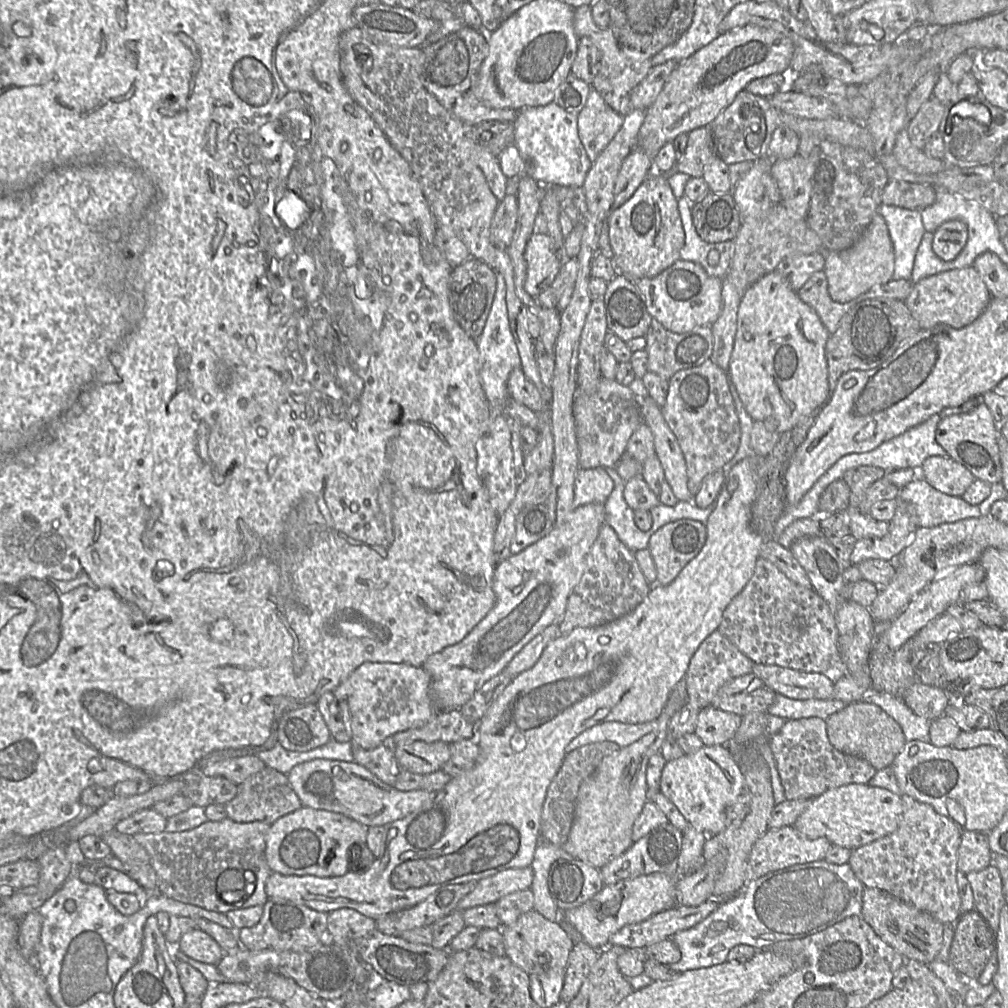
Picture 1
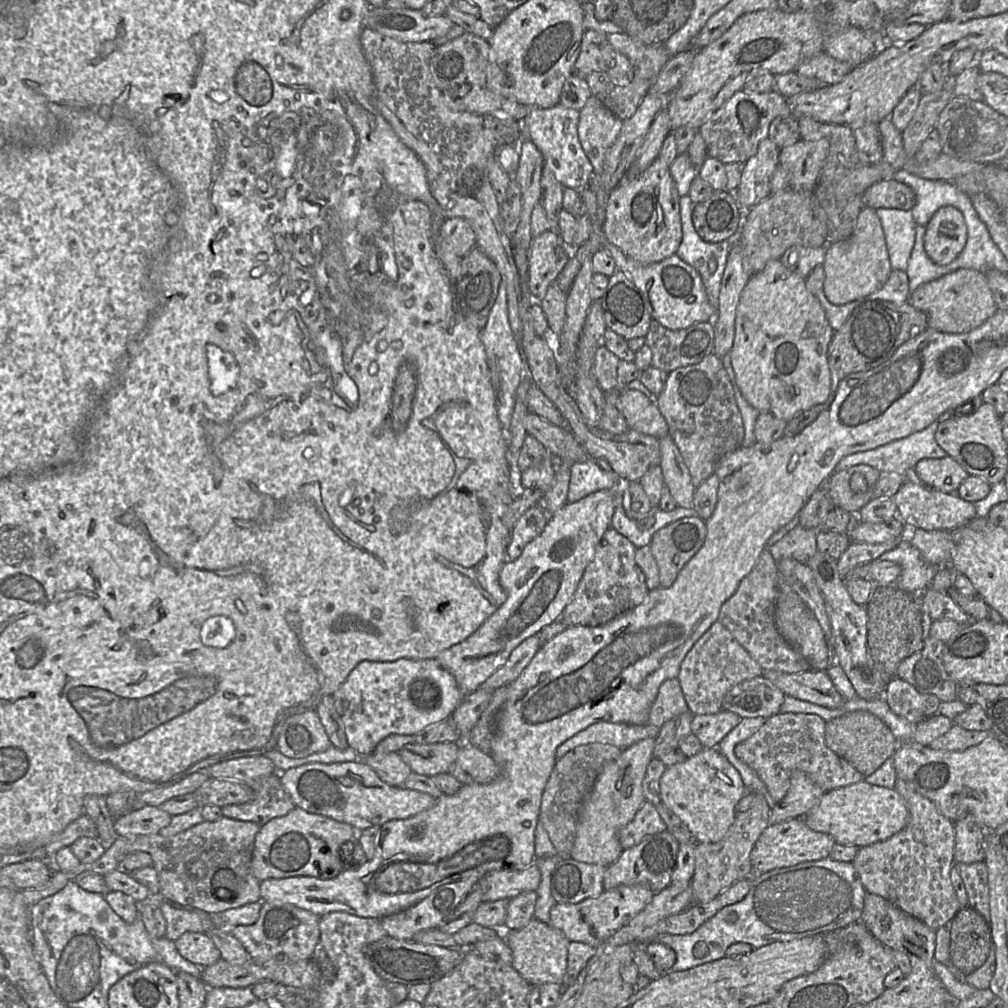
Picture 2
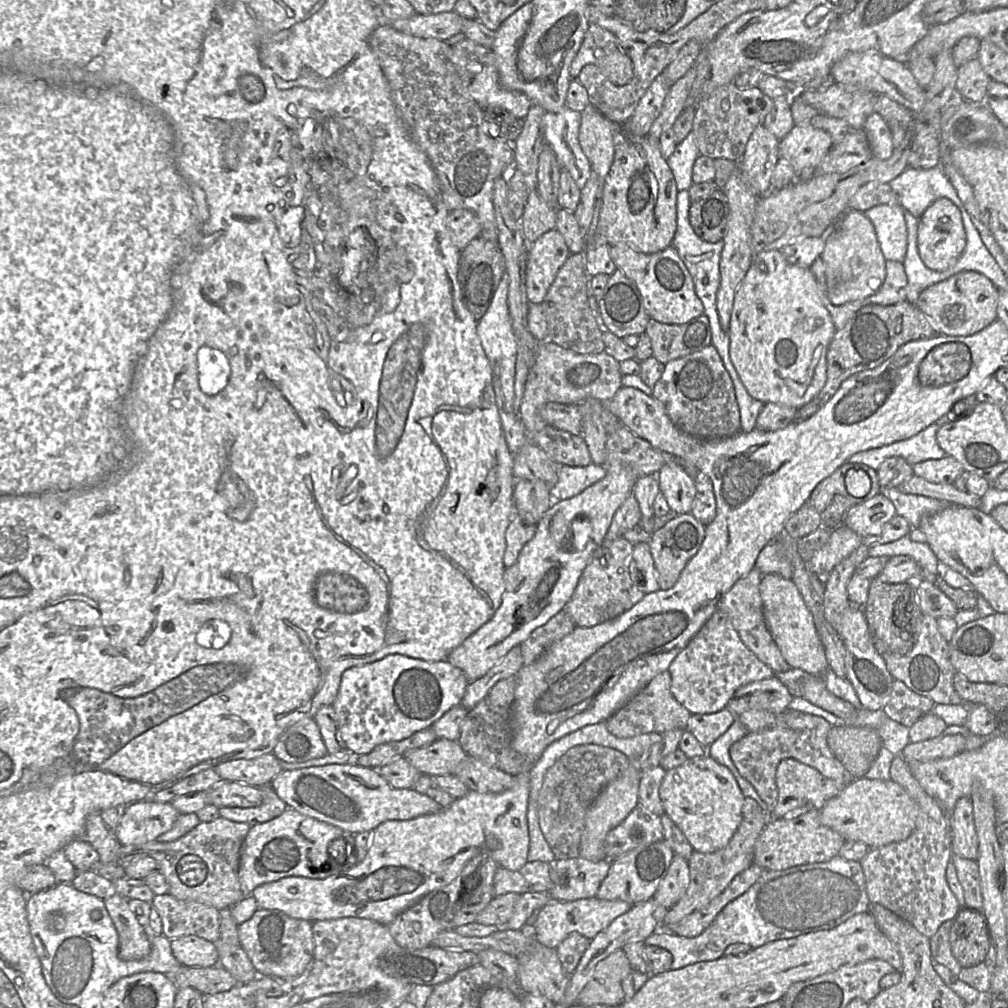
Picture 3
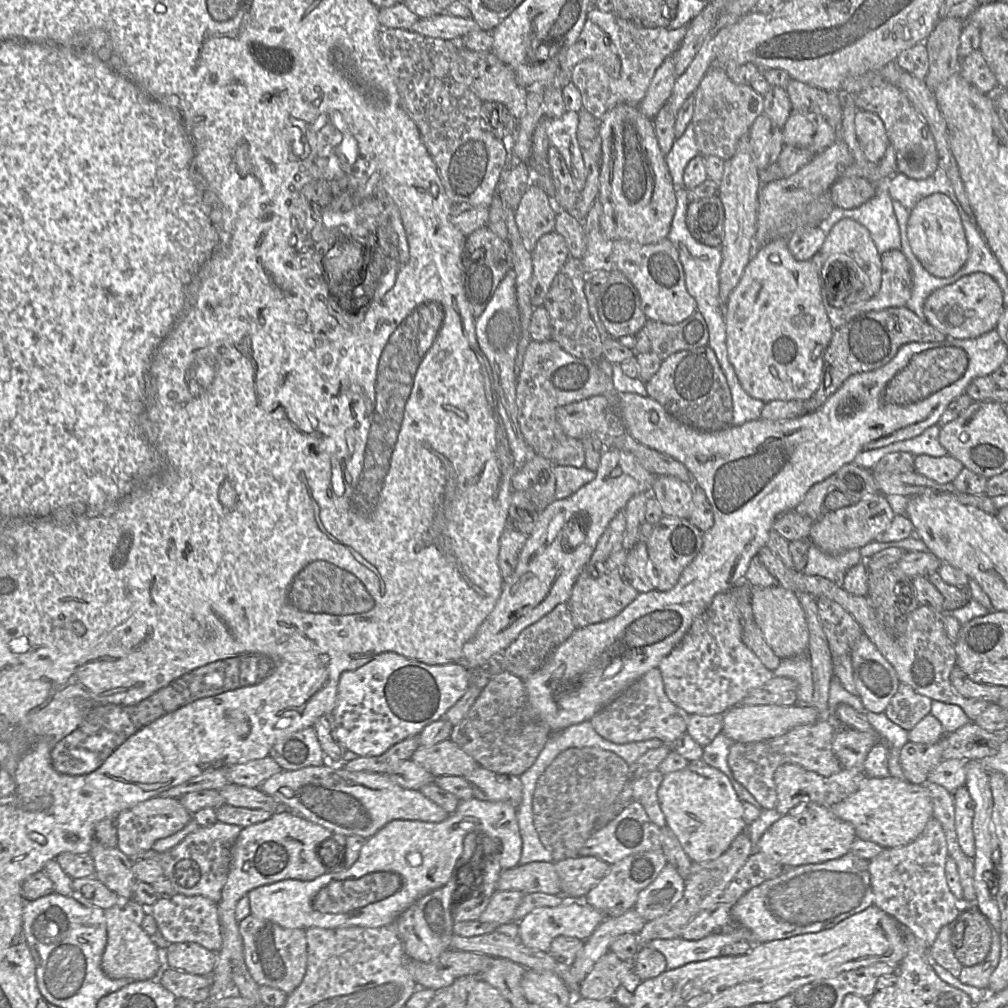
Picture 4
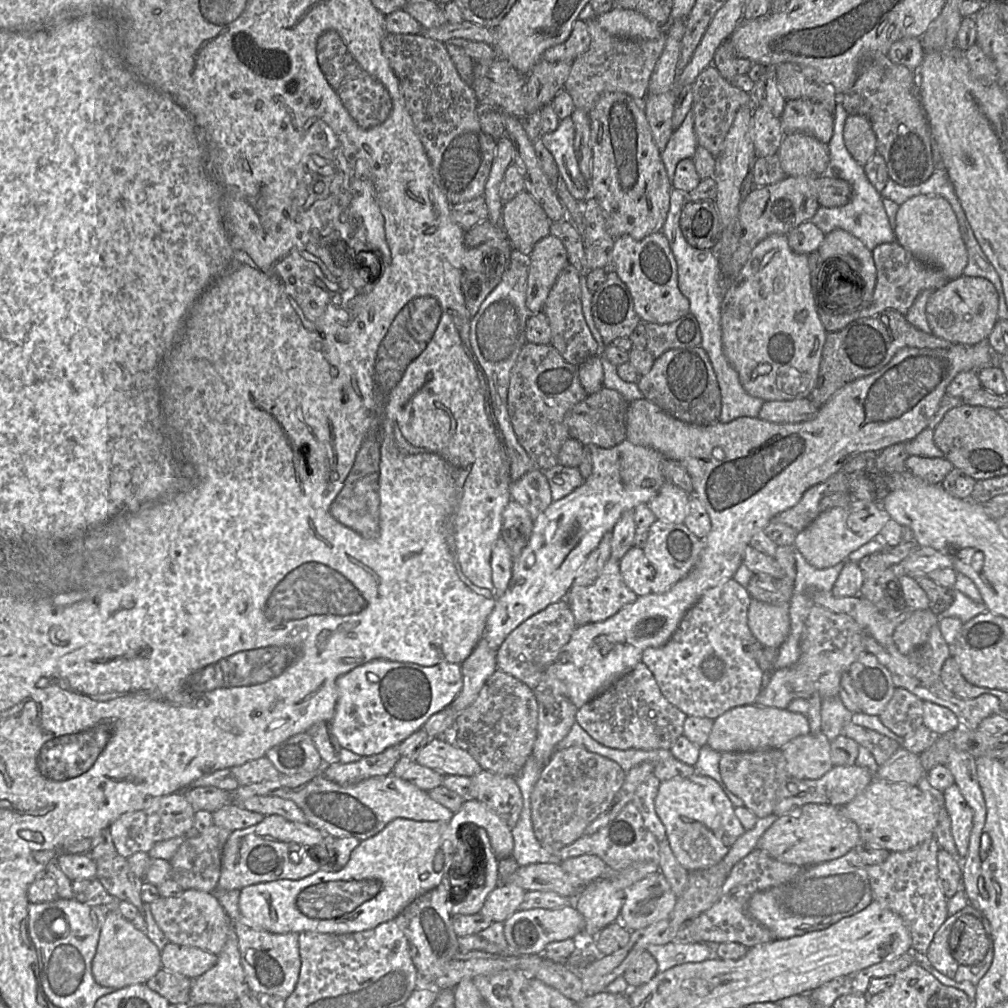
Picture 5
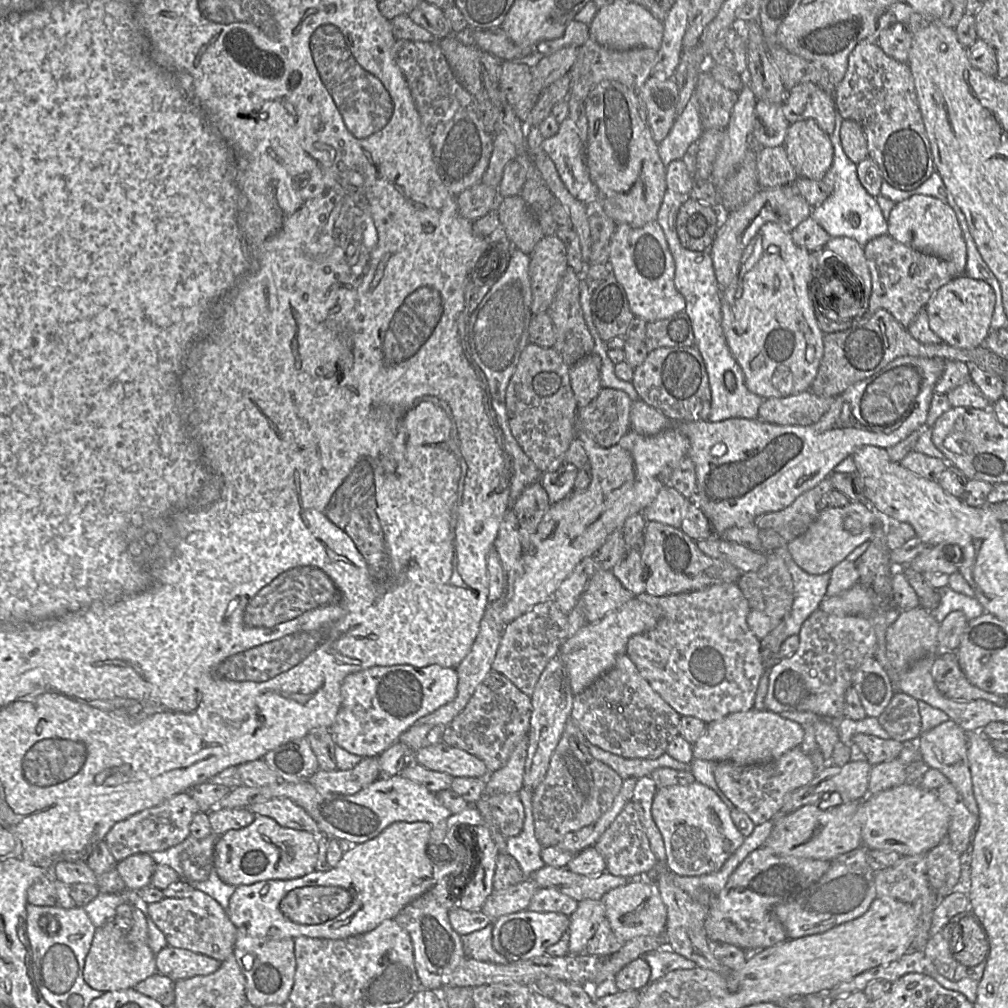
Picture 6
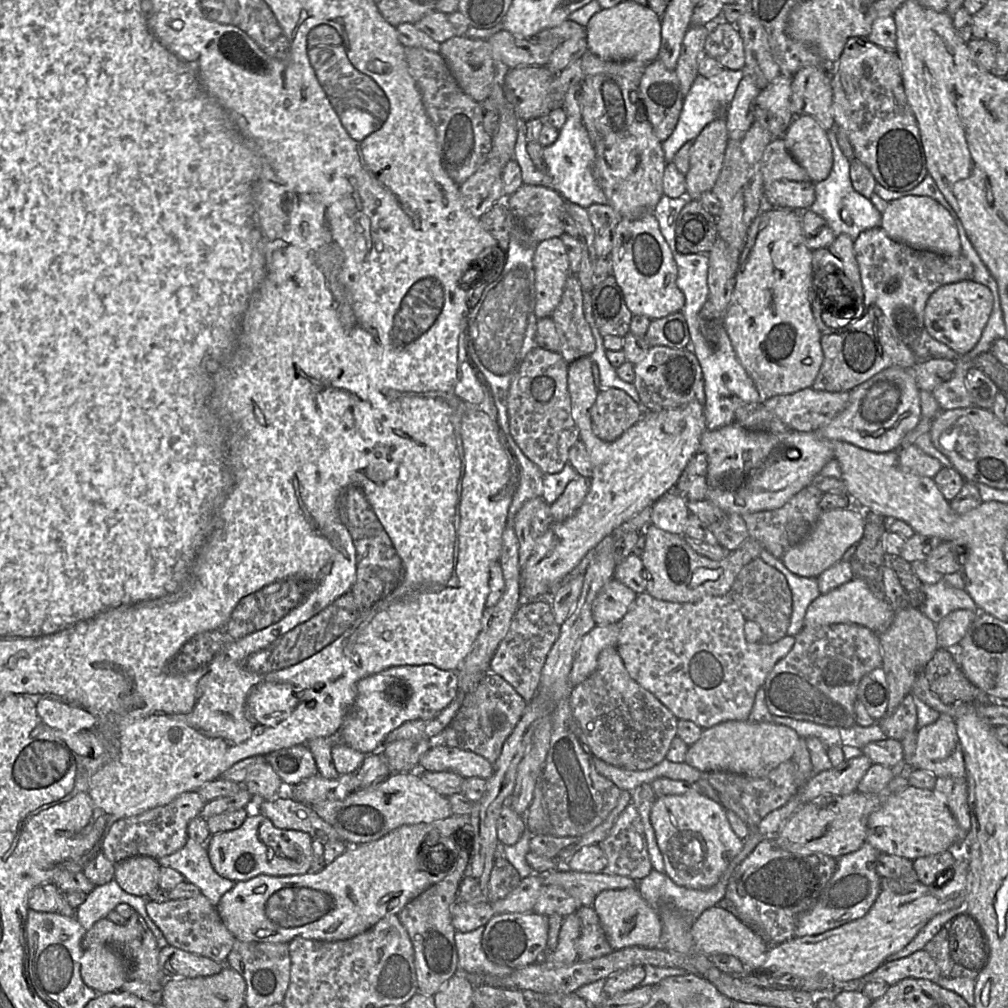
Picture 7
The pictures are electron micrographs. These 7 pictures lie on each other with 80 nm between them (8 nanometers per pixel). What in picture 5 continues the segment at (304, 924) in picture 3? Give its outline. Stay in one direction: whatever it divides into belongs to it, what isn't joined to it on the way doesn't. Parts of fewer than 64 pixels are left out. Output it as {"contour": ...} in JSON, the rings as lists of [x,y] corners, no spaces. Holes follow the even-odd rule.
{"contour":[[[240,919],[233,921],[238,939],[240,963],[245,983],[258,996],[268,994],[286,999],[293,992],[299,977],[301,960],[299,954],[299,933],[271,933],[254,929]]]}

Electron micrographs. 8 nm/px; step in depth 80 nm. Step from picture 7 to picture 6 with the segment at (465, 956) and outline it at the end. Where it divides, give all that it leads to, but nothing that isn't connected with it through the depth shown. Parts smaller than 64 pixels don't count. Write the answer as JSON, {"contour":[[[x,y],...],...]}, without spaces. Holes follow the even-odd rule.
{"contour":[[[491,923],[478,931],[461,936],[463,951],[466,957],[494,964],[509,963],[505,957],[495,951],[492,946]]]}

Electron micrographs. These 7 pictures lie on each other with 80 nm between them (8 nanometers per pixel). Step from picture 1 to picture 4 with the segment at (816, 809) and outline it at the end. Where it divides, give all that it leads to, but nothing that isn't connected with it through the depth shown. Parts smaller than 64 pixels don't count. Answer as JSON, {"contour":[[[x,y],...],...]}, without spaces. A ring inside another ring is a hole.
{"contour":[[[892,776],[886,778],[865,777],[859,788],[850,796],[830,807],[839,819],[853,825],[858,839],[873,842],[882,848],[896,848],[910,844],[923,832],[927,822],[933,817],[933,801],[924,784],[914,785],[905,779]]]}

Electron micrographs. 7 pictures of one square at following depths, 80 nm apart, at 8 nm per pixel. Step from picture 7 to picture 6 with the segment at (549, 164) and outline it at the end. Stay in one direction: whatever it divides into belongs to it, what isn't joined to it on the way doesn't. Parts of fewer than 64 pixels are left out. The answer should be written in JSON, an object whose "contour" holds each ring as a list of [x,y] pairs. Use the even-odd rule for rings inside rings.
{"contour":[[[566,118],[560,125],[558,132],[547,139],[544,139],[541,147],[547,156],[554,163],[559,177],[569,193],[582,203],[589,203],[598,200],[598,189],[590,179],[585,162],[585,145],[579,138],[575,124],[571,119]]]}

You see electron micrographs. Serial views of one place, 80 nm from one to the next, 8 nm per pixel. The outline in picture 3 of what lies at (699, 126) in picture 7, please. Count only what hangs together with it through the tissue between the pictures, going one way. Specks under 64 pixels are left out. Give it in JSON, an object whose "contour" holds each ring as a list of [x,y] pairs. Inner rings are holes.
{"contour":[[[693,130],[676,144],[671,156],[666,160],[674,177],[678,191],[687,191],[692,185],[692,170],[700,156]]]}

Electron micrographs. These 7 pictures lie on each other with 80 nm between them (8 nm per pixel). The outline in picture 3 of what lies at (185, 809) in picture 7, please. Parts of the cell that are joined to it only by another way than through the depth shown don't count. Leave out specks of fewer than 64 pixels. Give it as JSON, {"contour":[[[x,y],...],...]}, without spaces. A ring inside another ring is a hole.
{"contour":[[[141,800],[126,806],[114,832],[122,846],[144,844],[170,830],[178,816],[169,802]]]}

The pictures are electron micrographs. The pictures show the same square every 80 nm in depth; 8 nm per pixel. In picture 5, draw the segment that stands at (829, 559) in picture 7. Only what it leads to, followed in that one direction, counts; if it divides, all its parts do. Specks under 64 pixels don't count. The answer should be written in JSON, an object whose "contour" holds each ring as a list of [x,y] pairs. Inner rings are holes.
{"contour":[[[852,500],[847,506],[820,512],[805,530],[797,534],[793,546],[809,565],[816,569],[827,569],[847,561],[851,553],[871,540],[879,539],[889,519],[879,503]]]}

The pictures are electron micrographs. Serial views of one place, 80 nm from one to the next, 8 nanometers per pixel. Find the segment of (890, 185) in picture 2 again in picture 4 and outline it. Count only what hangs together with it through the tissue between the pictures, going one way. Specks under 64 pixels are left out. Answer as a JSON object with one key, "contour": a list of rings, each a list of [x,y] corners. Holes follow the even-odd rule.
{"contour":[[[840,177],[829,189],[835,208],[854,209],[875,195],[875,186],[859,177]]]}

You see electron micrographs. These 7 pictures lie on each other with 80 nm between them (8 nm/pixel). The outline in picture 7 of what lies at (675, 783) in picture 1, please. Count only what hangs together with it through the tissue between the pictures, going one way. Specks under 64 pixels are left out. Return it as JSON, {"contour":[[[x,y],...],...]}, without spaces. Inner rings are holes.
{"contour":[[[699,792],[656,797],[650,821],[663,856],[665,874],[675,884],[689,889],[715,885],[744,845],[744,840],[731,828],[726,809]]]}

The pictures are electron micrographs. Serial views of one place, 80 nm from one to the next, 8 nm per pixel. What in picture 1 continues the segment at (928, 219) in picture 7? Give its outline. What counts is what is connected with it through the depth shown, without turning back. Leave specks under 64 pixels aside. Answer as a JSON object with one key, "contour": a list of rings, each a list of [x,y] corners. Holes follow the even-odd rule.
{"contour":[[[950,220],[933,233],[932,249],[943,261],[952,261],[965,247],[967,239],[967,225],[960,220]]]}

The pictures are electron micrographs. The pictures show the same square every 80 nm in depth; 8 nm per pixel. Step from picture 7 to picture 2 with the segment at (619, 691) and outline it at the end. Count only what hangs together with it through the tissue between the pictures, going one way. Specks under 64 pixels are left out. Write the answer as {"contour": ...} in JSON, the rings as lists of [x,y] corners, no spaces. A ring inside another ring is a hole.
{"contour":[[[668,679],[659,687],[647,724],[661,728],[665,722],[688,711],[678,680]]]}

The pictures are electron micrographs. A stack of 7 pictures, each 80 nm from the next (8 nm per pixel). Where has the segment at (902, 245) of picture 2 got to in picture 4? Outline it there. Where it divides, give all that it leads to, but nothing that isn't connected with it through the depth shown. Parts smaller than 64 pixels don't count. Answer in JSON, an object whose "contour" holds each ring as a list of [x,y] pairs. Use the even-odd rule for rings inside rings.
{"contour":[[[875,183],[875,195],[863,205],[854,209],[834,208],[818,227],[828,234],[841,219],[852,219],[869,231],[870,237],[881,255],[890,250],[900,250],[900,229],[893,211],[893,200],[885,183]]]}

